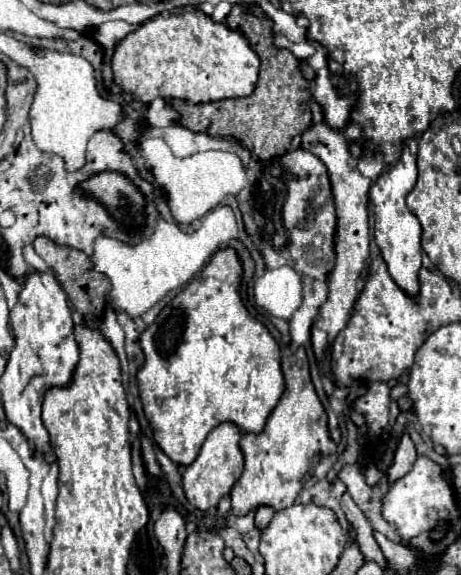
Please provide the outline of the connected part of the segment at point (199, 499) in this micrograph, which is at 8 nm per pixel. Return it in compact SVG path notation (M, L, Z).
M221 422L207 434L195 462L183 468L183 490L191 506L199 510L215 508L219 500L231 492L233 484L239 480L243 472L243 452L239 448L239 438L241 438L241 430L237 428L237 424Z

